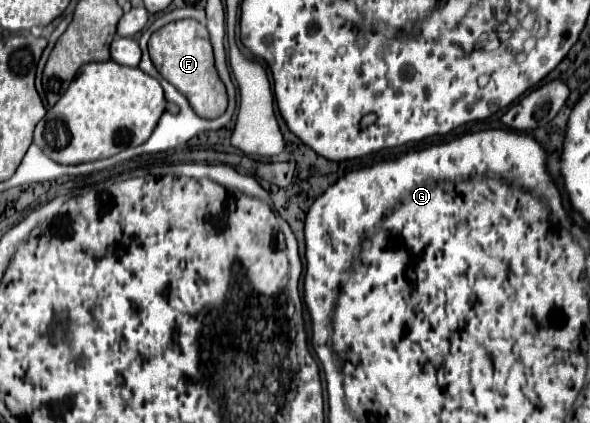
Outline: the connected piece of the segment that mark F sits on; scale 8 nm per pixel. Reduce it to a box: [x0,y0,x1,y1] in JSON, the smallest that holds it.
[150,19,228,119]

